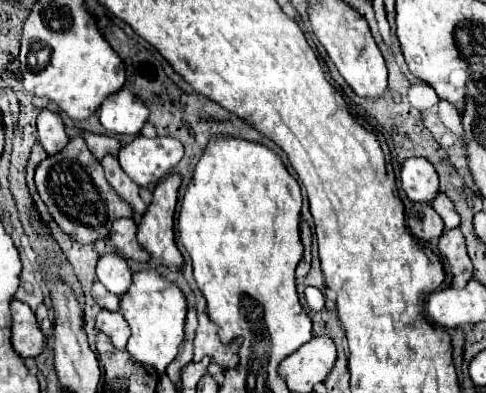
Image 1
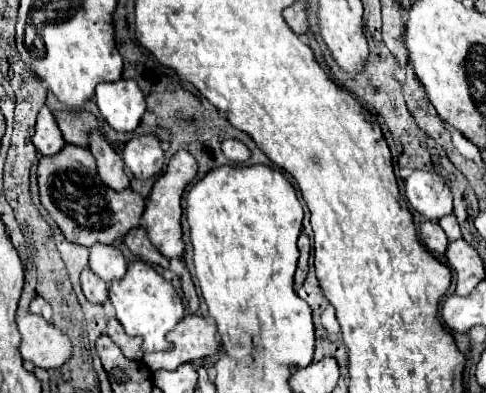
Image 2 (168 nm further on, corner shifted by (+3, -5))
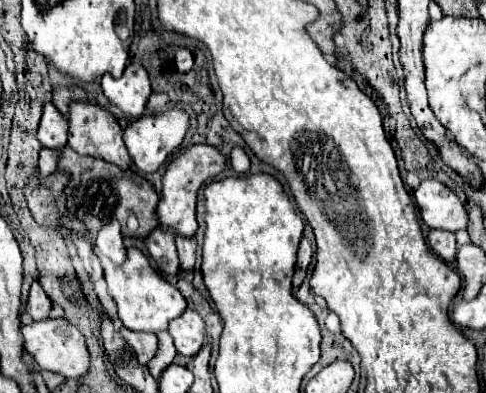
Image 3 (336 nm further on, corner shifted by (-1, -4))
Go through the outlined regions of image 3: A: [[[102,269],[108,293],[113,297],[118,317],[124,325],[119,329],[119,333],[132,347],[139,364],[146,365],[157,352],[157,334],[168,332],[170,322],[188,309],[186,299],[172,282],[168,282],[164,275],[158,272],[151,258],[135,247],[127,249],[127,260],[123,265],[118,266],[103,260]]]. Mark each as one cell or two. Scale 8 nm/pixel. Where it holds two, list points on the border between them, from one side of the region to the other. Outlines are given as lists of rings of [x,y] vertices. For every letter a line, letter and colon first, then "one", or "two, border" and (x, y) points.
A: two, border (123, 327), (136, 331), (152, 331), (156, 334)

